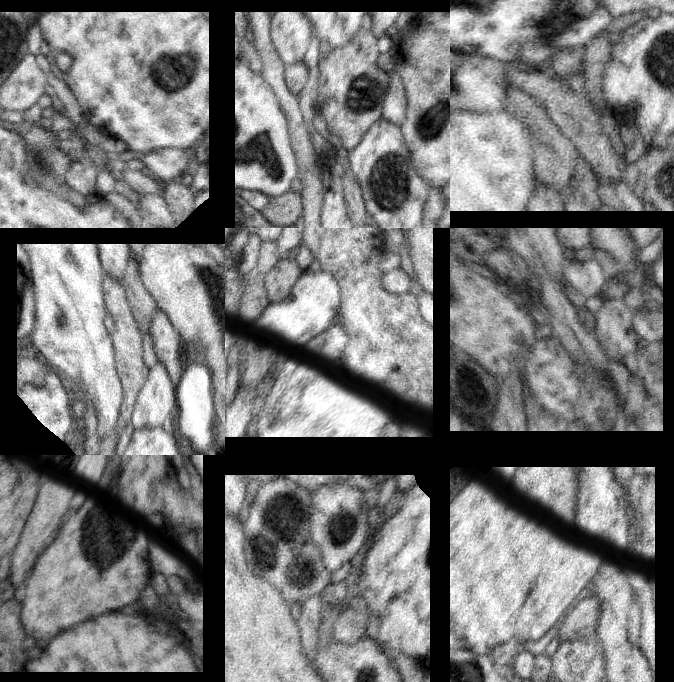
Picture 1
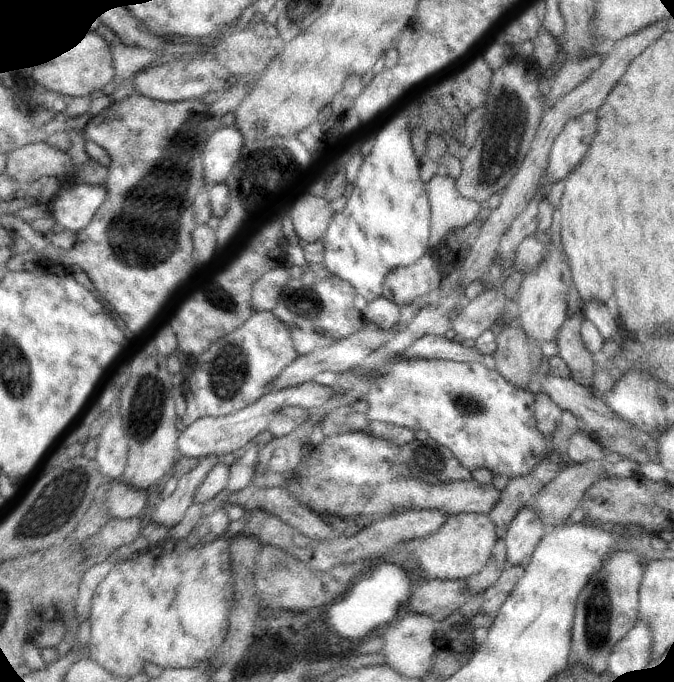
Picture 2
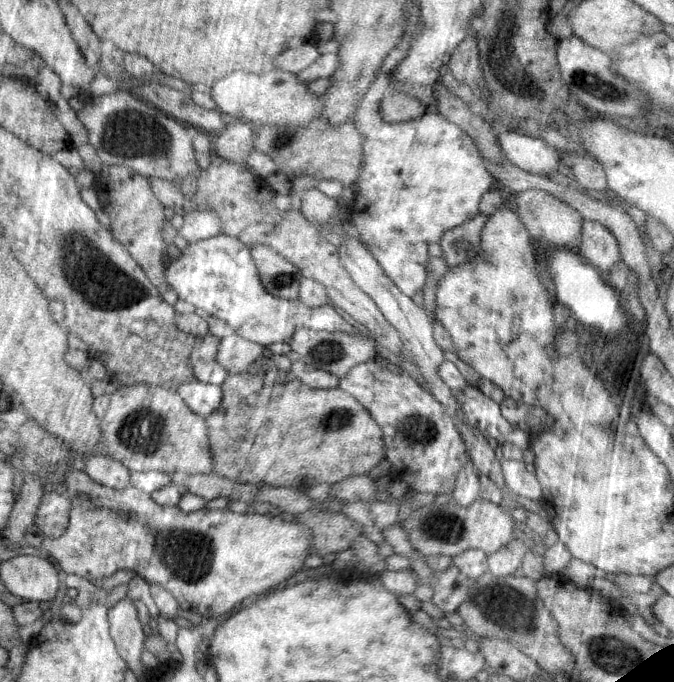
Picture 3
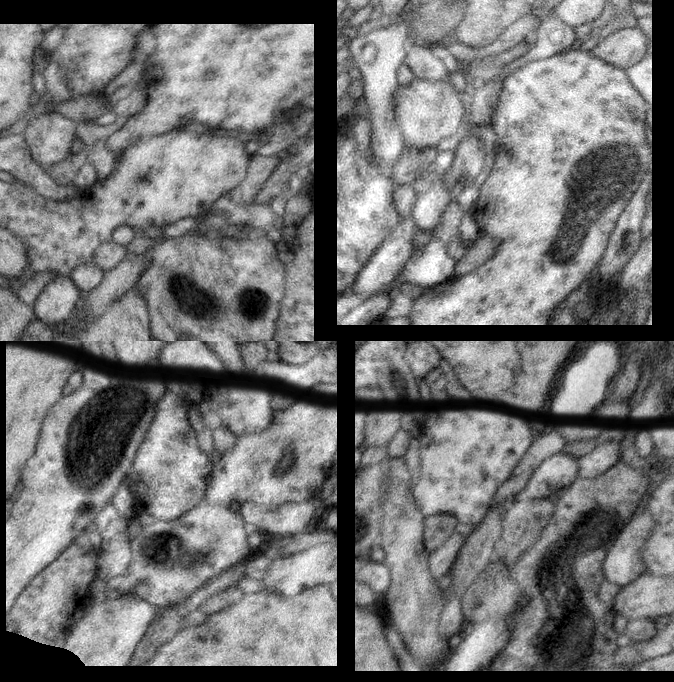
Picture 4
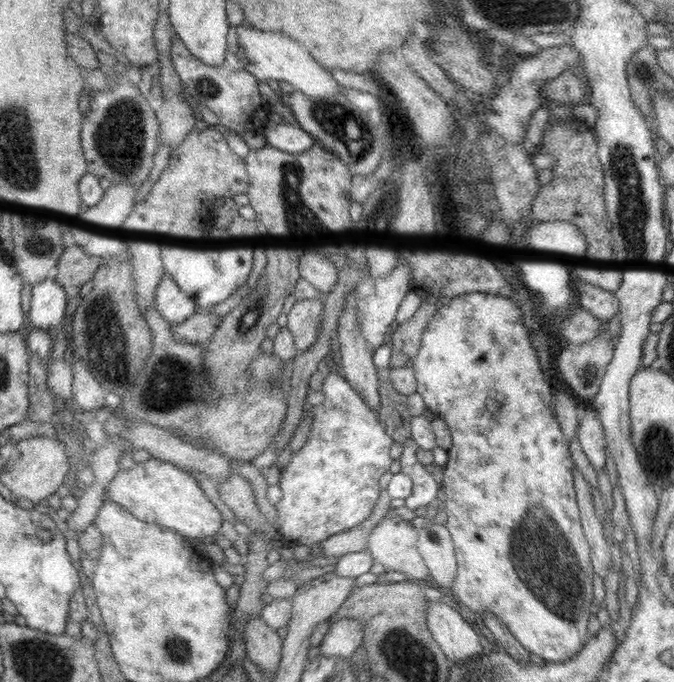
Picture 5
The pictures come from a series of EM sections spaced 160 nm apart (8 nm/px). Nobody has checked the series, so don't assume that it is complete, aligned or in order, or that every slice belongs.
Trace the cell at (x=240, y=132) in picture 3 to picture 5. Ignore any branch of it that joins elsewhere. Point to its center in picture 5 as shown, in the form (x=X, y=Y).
(x=290, y=139)

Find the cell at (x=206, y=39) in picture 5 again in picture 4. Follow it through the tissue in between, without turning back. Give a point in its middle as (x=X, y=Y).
(x=96, y=653)

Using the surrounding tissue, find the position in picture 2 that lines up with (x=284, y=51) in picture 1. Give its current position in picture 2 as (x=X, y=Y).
(x=417, y=301)

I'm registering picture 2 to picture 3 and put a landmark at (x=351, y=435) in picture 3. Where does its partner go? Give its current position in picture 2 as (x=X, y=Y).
(x=209, y=306)

